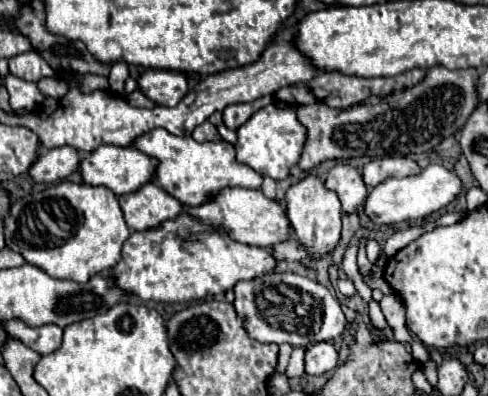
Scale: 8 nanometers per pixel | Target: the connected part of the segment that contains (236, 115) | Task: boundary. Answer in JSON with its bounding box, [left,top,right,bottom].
[224,96,274,130]

